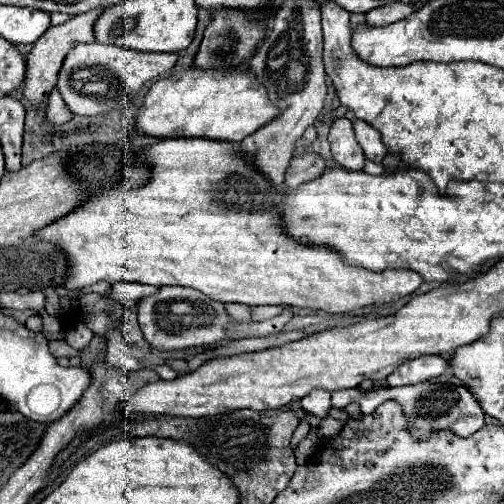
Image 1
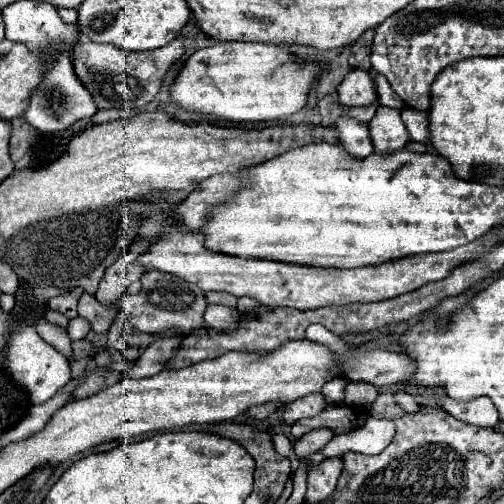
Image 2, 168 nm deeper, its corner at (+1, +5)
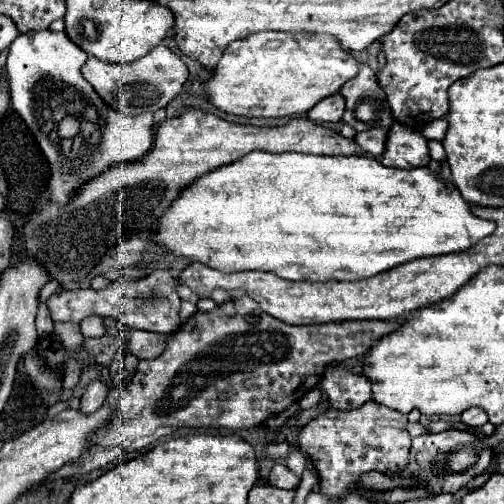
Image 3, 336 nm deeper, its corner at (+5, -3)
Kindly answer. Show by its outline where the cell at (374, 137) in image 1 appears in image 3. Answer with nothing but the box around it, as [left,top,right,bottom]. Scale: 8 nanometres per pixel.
[379,122,429,168]

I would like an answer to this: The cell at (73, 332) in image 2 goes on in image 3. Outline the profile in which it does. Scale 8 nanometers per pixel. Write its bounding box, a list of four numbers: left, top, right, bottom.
[79,316,105,338]

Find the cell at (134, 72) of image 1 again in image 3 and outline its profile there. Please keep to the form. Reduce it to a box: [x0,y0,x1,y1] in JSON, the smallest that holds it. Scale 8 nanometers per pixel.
[81,44,189,116]

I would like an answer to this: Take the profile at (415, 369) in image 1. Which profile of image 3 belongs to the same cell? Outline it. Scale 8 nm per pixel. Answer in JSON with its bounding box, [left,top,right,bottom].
[319,366,373,410]

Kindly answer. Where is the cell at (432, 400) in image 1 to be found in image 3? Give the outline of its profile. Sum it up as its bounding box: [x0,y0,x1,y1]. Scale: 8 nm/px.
[461,408,487,428]

